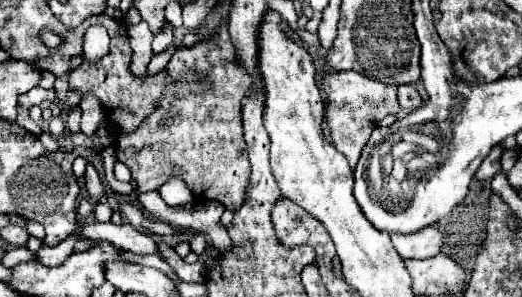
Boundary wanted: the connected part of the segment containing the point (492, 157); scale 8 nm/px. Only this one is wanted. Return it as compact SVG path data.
M495 145L493 149L491 149L491 153L483 159L483 163L481 163L481 167L477 169L477 173L475 173L475 179L477 181L485 181L485 179L493 179L493 175L499 171L499 167L501 167L501 147L499 145Z

